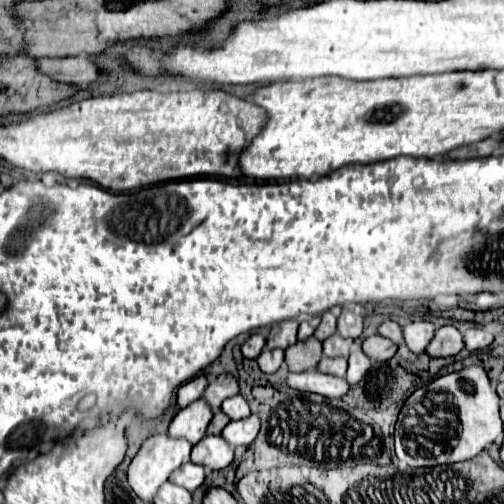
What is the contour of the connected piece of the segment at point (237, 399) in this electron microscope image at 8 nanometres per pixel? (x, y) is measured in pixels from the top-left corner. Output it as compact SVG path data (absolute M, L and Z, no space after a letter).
M234 395L222 403L222 411L230 419L244 419L250 415L250 407L246 405L246 399L242 395Z

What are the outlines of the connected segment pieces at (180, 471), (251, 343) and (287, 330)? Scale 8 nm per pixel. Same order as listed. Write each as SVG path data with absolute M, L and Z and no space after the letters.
M184 463L182 467L178 467L172 475L170 475L170 481L188 489L188 491L196 491L206 479L206 469L202 465L196 465L196 463Z
M260 333L250 335L250 337L246 339L246 343L242 345L242 353L244 353L244 357L246 357L246 359L256 359L256 357L260 355L264 343L266 343L266 339L264 339Z
M292 319L292 321L280 321L280 323L274 323L272 325L272 331L268 335L268 347L270 349L286 349L290 345L296 343L296 331L298 331L298 321Z

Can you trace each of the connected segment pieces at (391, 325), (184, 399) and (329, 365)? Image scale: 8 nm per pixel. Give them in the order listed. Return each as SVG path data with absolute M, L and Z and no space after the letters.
M384 321L384 323L378 327L378 335L388 337L388 339L392 339L394 343L400 343L400 339L402 339L402 329L400 329L400 325L394 323L394 321Z
M198 375L198 377L190 379L186 385L182 385L178 389L178 405L180 407L188 407L190 403L194 403L196 399L202 397L206 387L208 387L208 381L206 381L204 375Z
M322 357L320 363L318 363L318 371L322 373L330 373L330 375L336 375L336 377L346 377L346 367L348 367L348 361L346 357Z

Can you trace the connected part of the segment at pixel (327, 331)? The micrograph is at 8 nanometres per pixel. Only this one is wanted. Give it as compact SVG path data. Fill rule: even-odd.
M326 311L326 313L322 315L322 321L320 321L314 337L316 337L318 341L324 341L326 337L330 337L330 335L334 335L334 333L336 333L336 313L334 313L334 311Z

